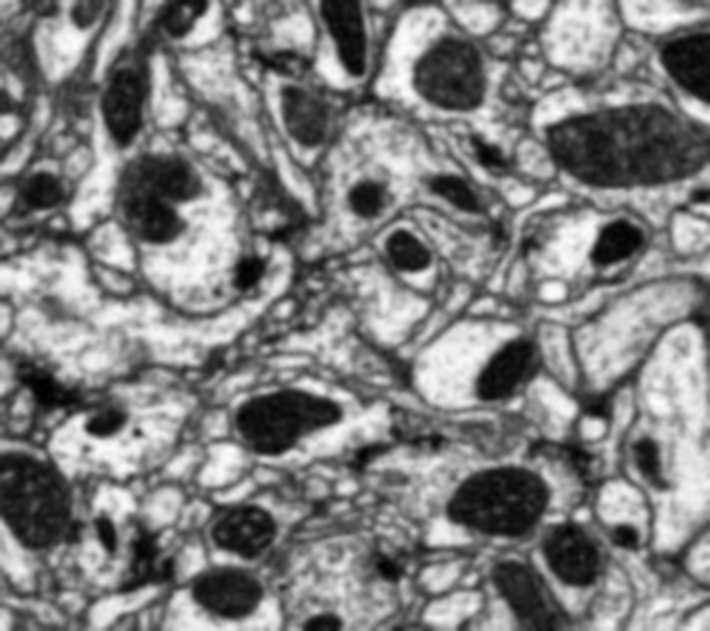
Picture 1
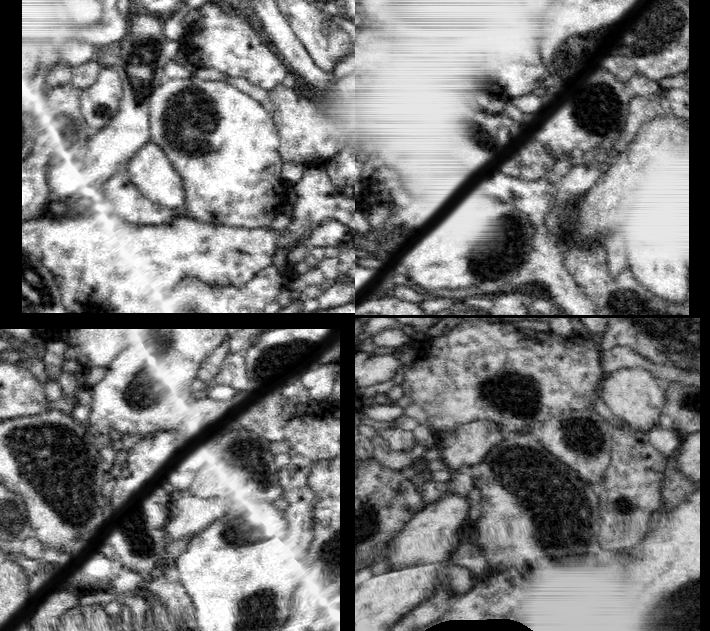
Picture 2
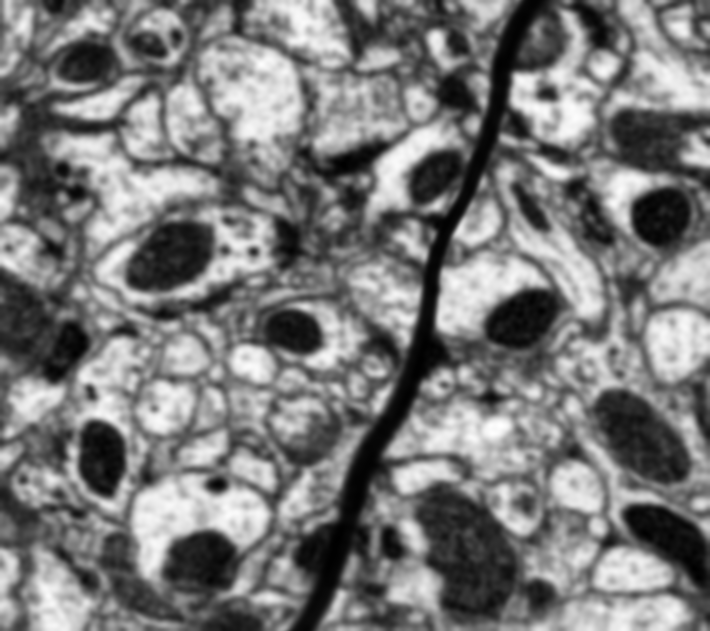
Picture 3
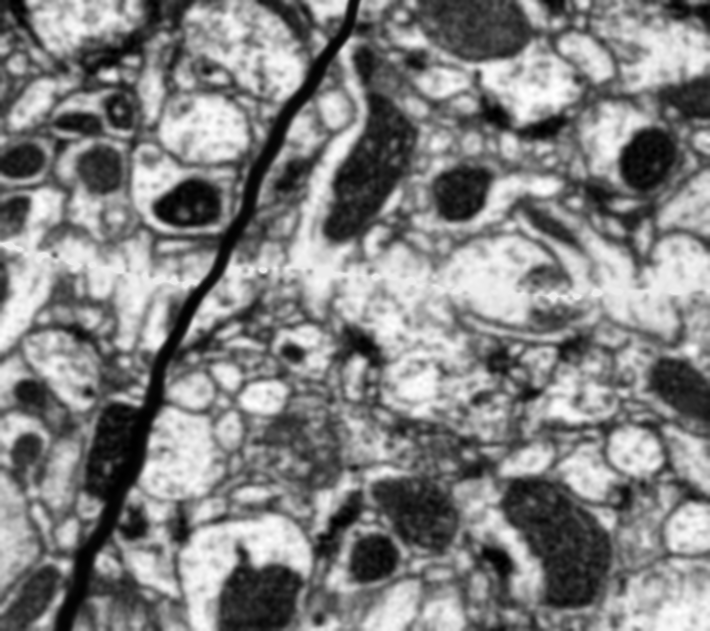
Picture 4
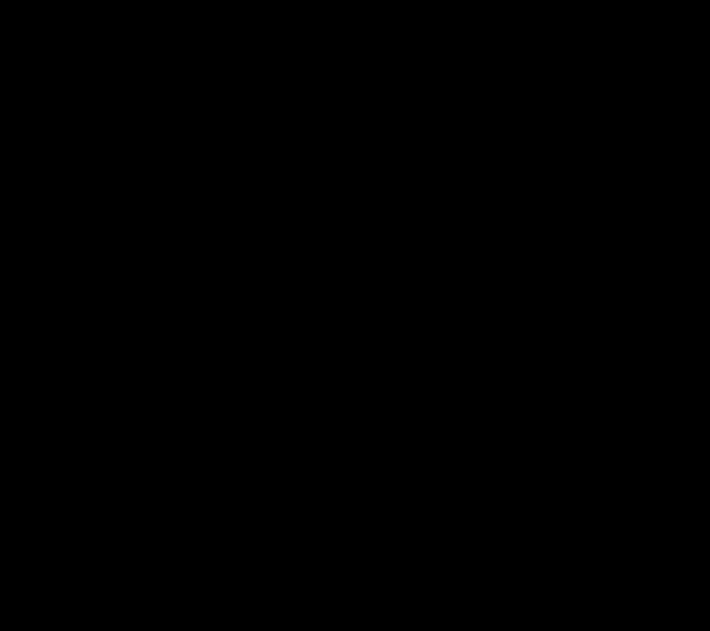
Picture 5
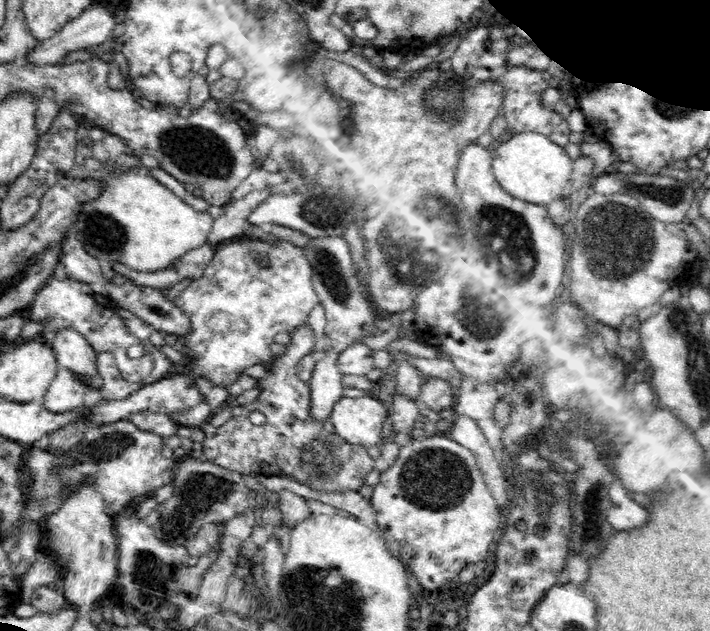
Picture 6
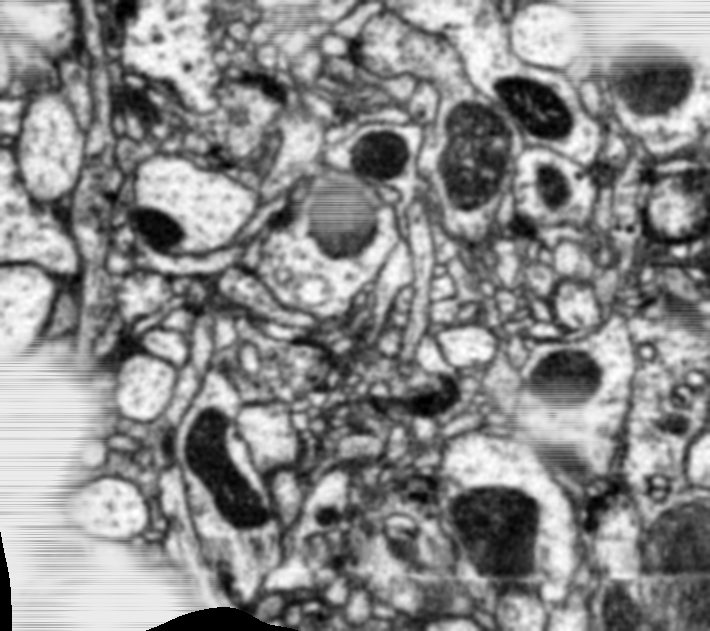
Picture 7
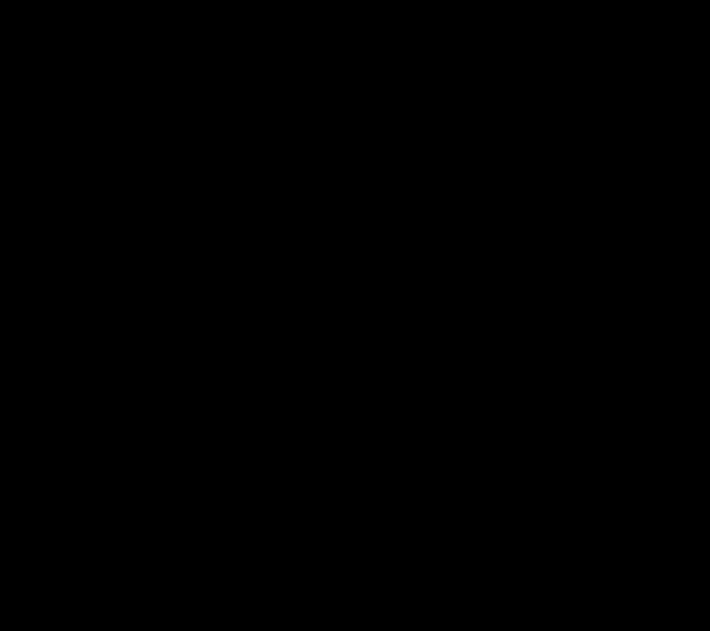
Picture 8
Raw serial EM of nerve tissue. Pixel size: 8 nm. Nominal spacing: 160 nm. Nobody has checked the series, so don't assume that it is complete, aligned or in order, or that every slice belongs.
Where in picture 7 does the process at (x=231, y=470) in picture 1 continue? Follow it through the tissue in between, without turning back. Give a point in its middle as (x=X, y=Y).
(x=470, y=344)

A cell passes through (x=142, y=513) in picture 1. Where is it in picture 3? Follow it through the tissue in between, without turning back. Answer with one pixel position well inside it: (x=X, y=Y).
(x=186, y=355)

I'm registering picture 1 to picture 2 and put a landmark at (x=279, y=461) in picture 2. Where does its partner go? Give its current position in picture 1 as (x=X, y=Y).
(x=283, y=542)

